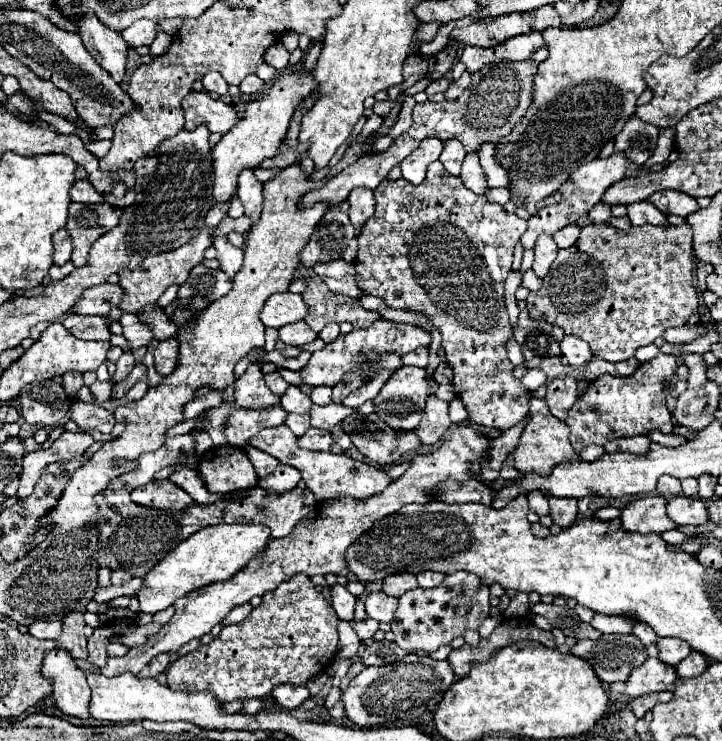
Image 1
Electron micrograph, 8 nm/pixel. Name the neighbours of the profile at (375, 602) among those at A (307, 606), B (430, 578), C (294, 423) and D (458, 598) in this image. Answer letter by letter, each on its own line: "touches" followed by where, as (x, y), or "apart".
A: apart
B: apart
C: apart
D: touches (395, 611)

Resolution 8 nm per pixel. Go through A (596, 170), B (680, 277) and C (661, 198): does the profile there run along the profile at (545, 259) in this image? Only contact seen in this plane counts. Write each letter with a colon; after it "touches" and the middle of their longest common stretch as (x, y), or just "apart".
A: touches (539, 235)
B: touches (551, 263)
C: apart

